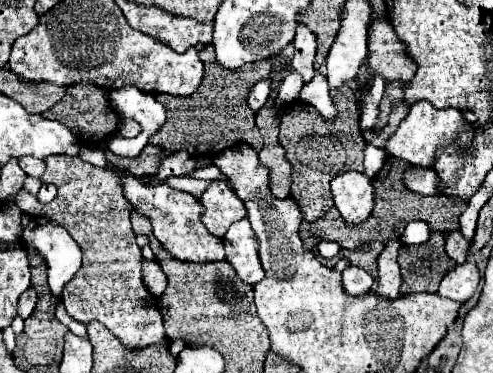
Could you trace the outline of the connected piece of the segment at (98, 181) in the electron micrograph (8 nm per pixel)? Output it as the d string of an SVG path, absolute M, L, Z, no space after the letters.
M50 156L46 158L46 172L40 182L58 188L56 200L40 204L32 194L20 190L16 194L16 206L30 216L44 216L64 226L84 254L82 268L62 290L66 312L82 324L98 320L130 350L162 342L166 338L164 320L158 302L142 282L142 252L130 226L132 204L124 198L116 172L96 168L80 156Z

